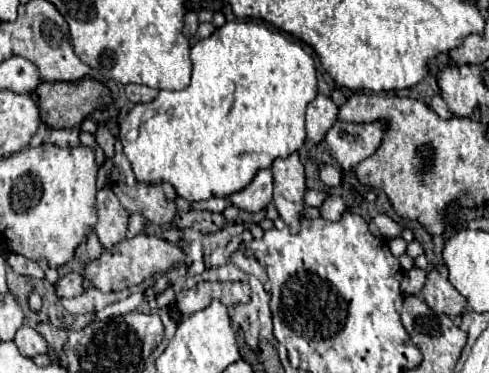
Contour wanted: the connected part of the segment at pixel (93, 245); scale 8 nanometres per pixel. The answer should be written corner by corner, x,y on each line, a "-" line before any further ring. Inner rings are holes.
94,233
88,235
88,239
86,239
86,249
88,249
90,259
100,257
100,253
102,253
102,245
100,245
100,241
98,241
98,237
96,237

